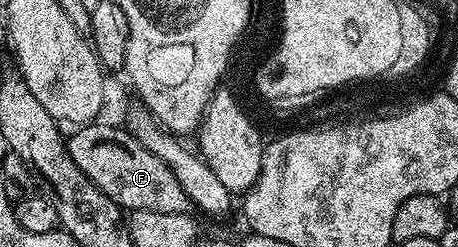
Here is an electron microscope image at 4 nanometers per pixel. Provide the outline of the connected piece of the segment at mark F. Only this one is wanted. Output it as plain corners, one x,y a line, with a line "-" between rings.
83,124
75,135
66,139
69,156
124,211
148,210
149,212
169,212
185,214
192,209
192,204
181,192
181,184
173,176
173,172
153,152
149,152
125,128
119,130
115,126
99,126
100,124

